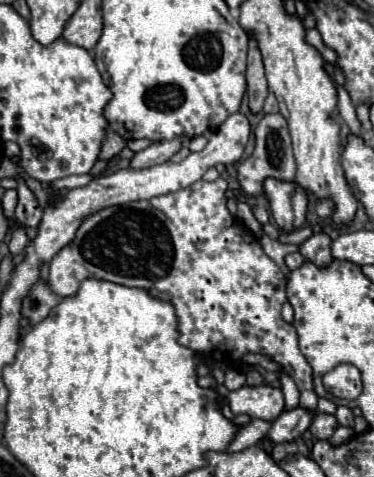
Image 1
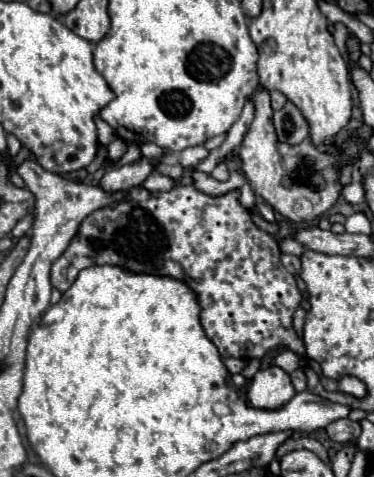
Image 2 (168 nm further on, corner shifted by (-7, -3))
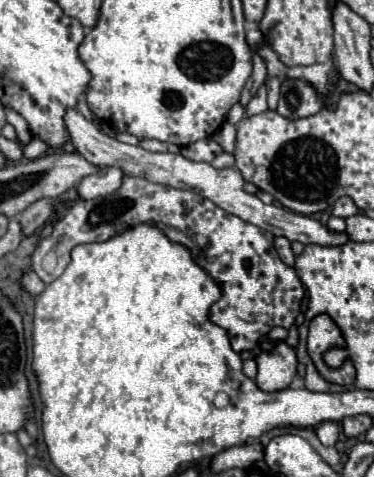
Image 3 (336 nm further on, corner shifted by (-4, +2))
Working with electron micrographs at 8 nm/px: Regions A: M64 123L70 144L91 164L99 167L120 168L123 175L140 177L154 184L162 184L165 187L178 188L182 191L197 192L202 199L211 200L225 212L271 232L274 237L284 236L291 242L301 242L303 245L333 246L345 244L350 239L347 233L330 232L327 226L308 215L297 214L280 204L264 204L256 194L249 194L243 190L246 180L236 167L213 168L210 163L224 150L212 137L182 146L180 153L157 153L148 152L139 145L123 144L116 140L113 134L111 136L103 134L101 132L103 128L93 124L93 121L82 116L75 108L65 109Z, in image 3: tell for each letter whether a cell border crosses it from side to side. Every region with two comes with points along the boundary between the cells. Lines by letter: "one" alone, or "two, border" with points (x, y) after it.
A: two, border (180, 153), (194, 161), (206, 161), (209, 163)

